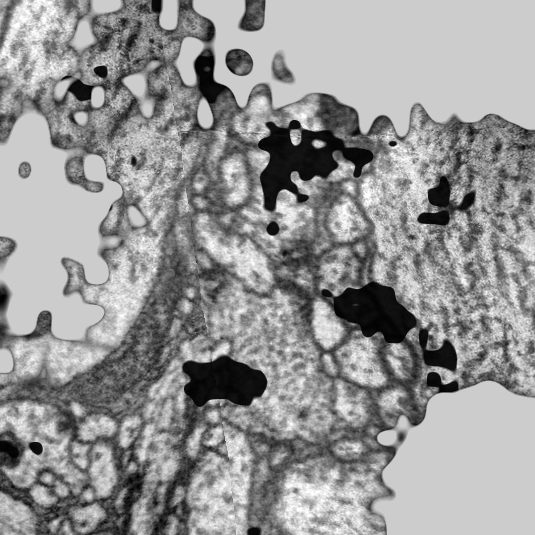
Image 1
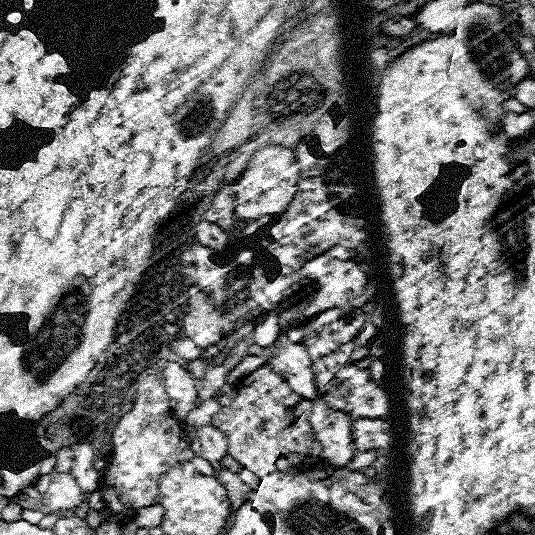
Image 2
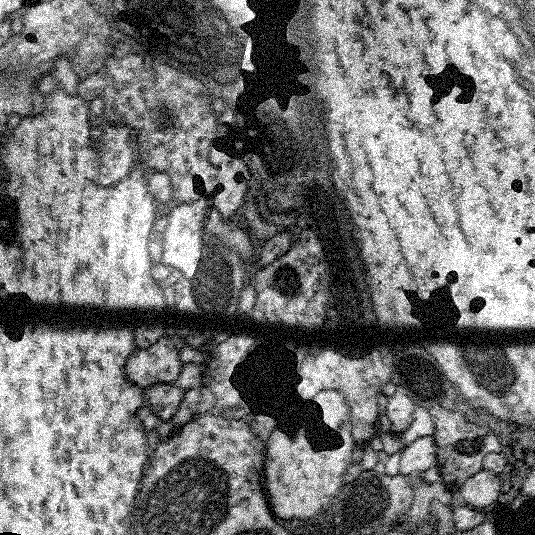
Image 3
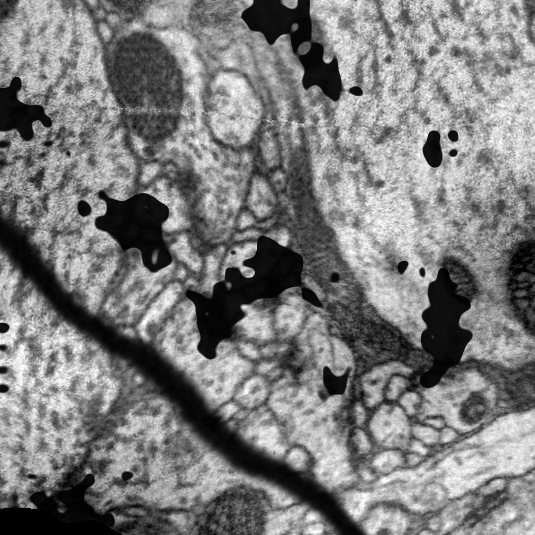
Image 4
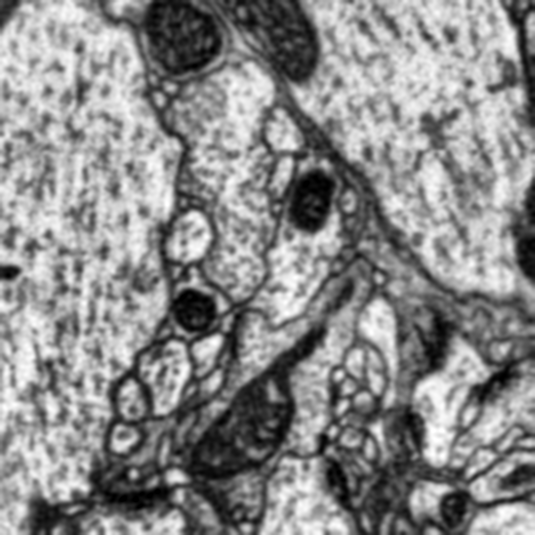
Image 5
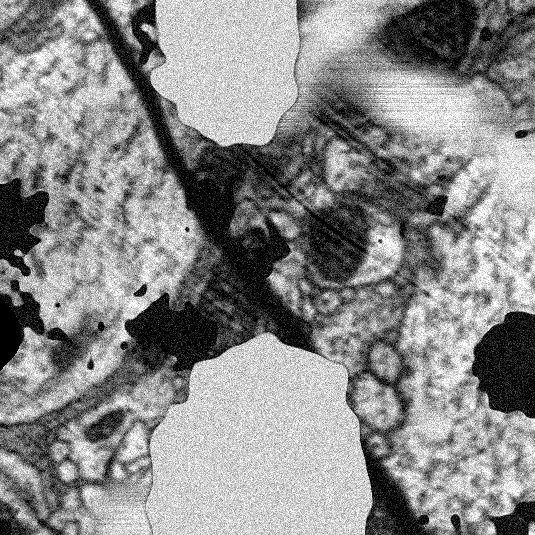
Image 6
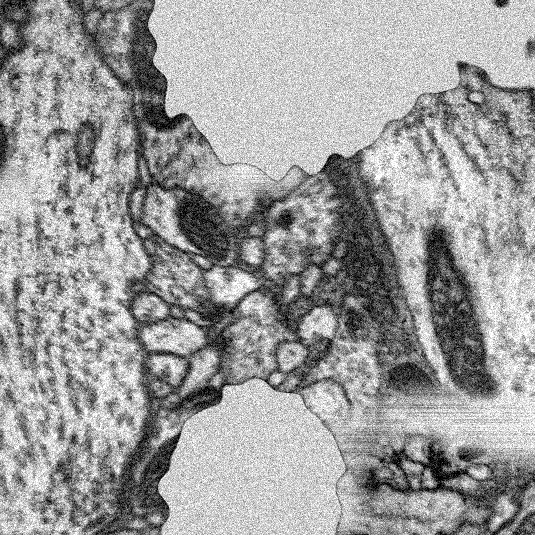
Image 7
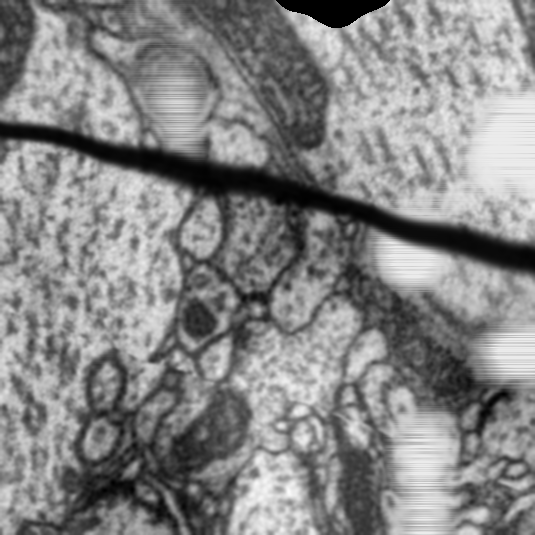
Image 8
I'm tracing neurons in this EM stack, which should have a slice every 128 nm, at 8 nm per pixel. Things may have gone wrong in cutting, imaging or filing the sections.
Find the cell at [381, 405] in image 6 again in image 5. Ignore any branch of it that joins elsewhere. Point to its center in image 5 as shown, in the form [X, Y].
[164, 370]

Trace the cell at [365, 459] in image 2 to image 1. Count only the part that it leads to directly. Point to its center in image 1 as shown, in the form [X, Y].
[351, 450]

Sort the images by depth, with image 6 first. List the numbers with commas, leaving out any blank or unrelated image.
6, 3, 7, 2, 4, 1, 8, 5

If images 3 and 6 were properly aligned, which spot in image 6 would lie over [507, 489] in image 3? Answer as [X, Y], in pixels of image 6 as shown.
[40, 468]

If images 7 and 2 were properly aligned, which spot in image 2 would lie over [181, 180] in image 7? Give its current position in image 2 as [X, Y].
[327, 244]

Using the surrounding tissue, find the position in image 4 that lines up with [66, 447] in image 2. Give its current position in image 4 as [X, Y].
[385, 382]

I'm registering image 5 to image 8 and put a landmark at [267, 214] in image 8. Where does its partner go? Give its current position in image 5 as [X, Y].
[253, 219]

